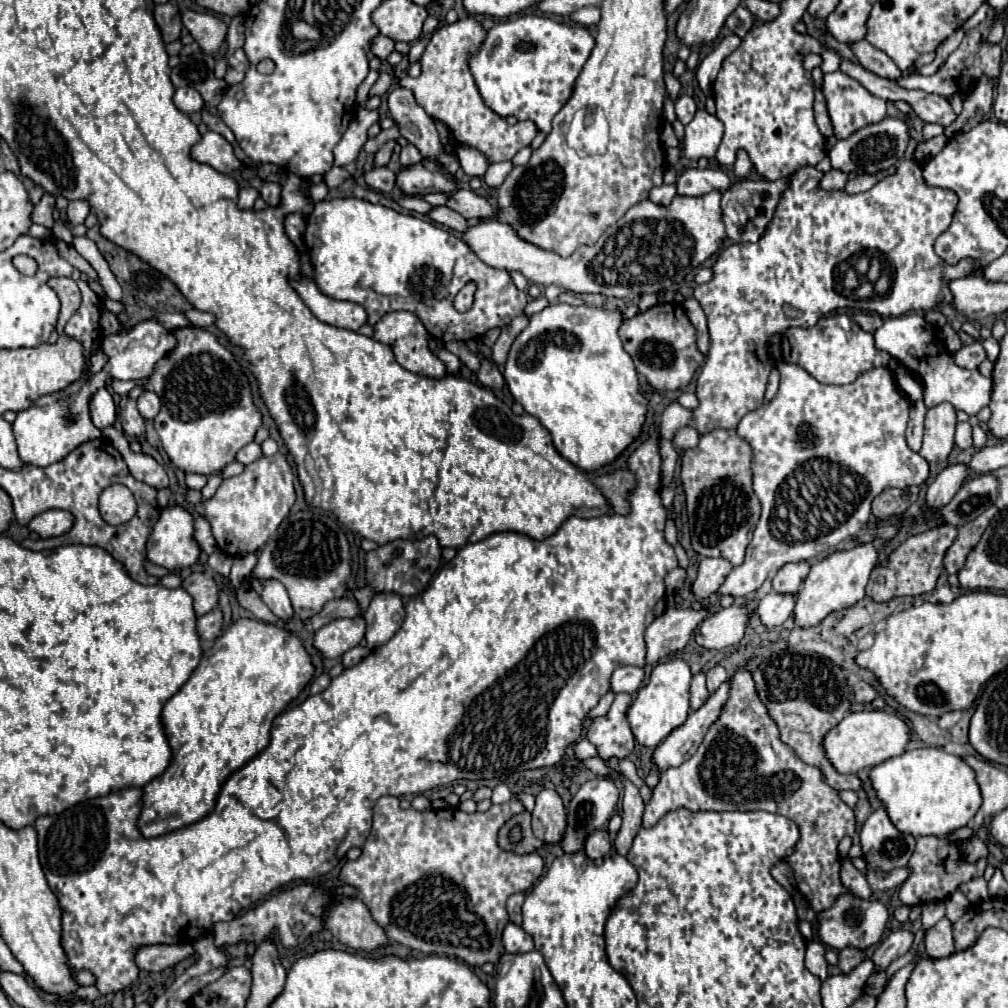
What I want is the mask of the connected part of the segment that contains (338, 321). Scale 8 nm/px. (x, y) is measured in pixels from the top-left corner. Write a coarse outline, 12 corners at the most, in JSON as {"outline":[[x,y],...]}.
{"outline":[[308,254],[302,280],[292,282],[312,314],[326,324],[358,330],[368,314],[362,304],[334,300],[314,284]]}

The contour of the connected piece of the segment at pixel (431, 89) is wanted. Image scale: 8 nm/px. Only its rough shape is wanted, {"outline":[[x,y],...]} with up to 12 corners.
{"outline":[[438,28],[402,78],[426,114],[488,162],[512,160],[538,134],[482,102],[468,68],[486,30]]}

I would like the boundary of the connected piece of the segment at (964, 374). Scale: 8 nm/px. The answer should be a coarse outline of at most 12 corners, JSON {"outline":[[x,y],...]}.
{"outline":[[920,314],[888,318],[874,332],[924,386],[928,408],[950,402],[978,414],[992,380],[956,366]]}

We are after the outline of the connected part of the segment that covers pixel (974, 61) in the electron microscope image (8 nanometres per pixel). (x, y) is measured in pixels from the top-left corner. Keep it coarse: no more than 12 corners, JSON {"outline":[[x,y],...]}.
{"outline":[[966,32],[932,76],[900,76],[906,90],[972,92],[976,80],[1000,74],[1002,48]]}

